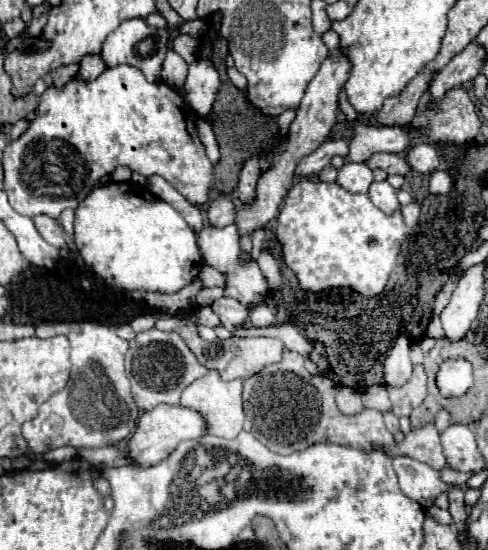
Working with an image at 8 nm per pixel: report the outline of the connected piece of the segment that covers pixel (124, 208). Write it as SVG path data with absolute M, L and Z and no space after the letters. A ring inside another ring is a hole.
M112 182L108 186L92 190L84 202L76 208L74 220L74 242L84 258L84 262L110 284L112 288L122 290L146 290L146 292L164 292L172 294L188 286L202 270L202 254L196 244L196 232L186 224L176 208L168 202L156 198L144 186L134 182Z

